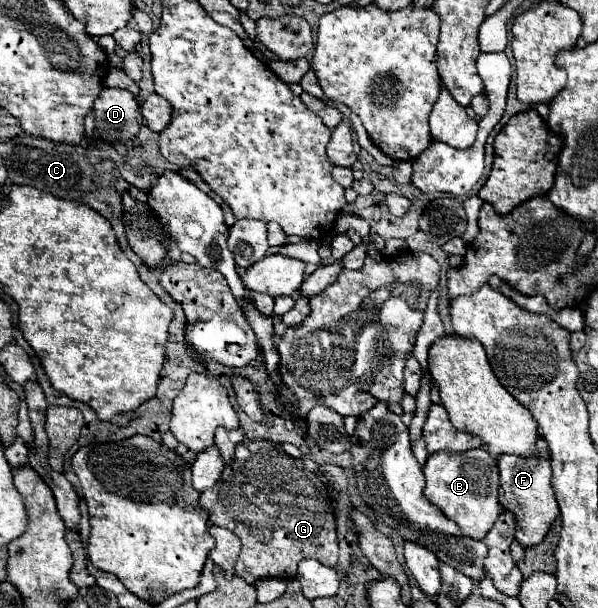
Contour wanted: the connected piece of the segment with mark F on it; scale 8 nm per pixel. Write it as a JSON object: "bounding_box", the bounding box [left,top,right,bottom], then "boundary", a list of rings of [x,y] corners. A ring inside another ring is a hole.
{"bounding_box":[499,440,559,546],"boundary":[[[539,440],[539,456],[537,458],[517,458],[517,456],[501,456],[499,458],[499,500],[501,506],[511,510],[517,518],[517,534],[515,538],[519,540],[519,544],[527,546],[535,546],[539,544],[545,534],[549,532],[553,520],[557,518],[559,510],[557,510],[557,500],[553,494],[553,486],[551,486],[551,466],[549,466],[549,450],[547,450],[547,442]]]}

